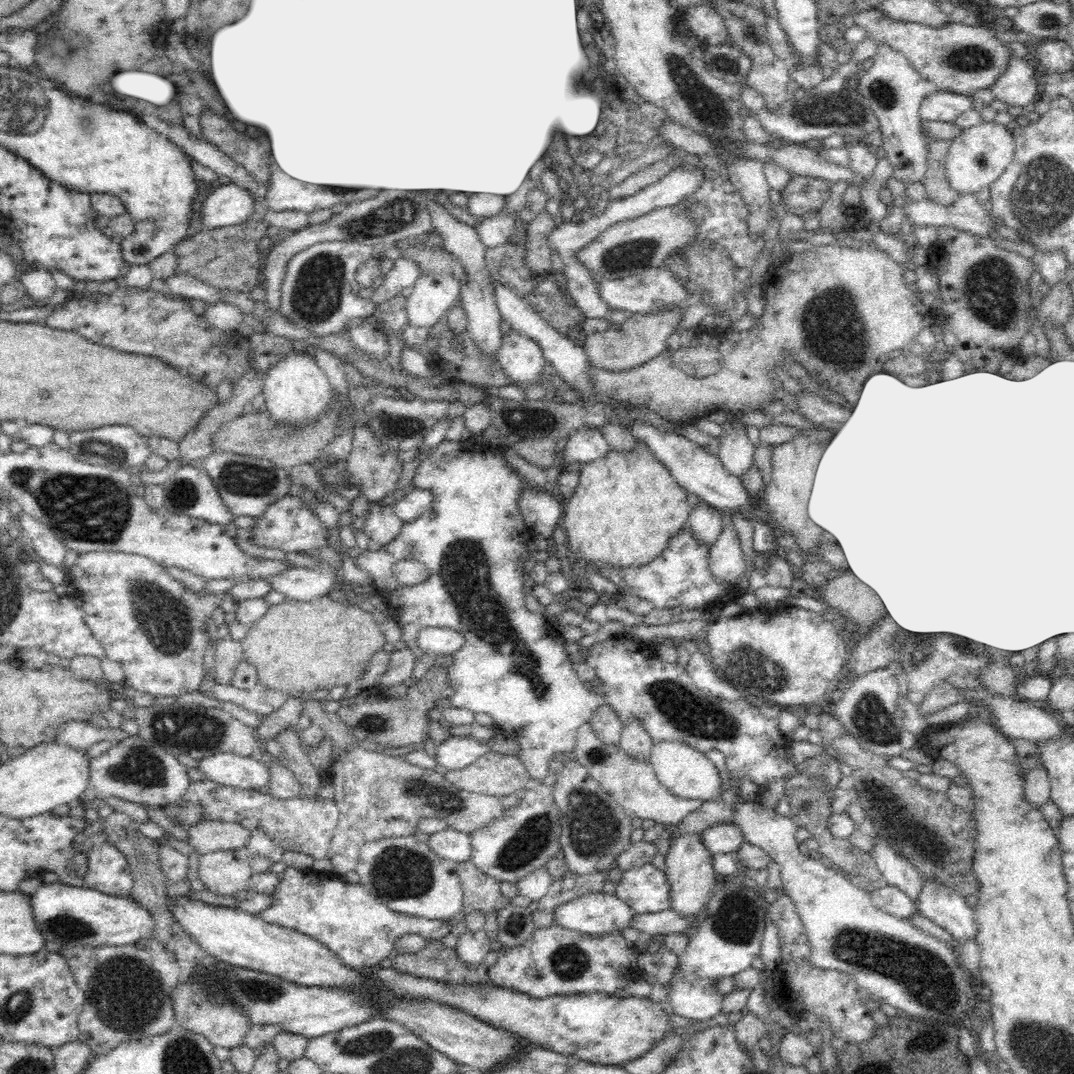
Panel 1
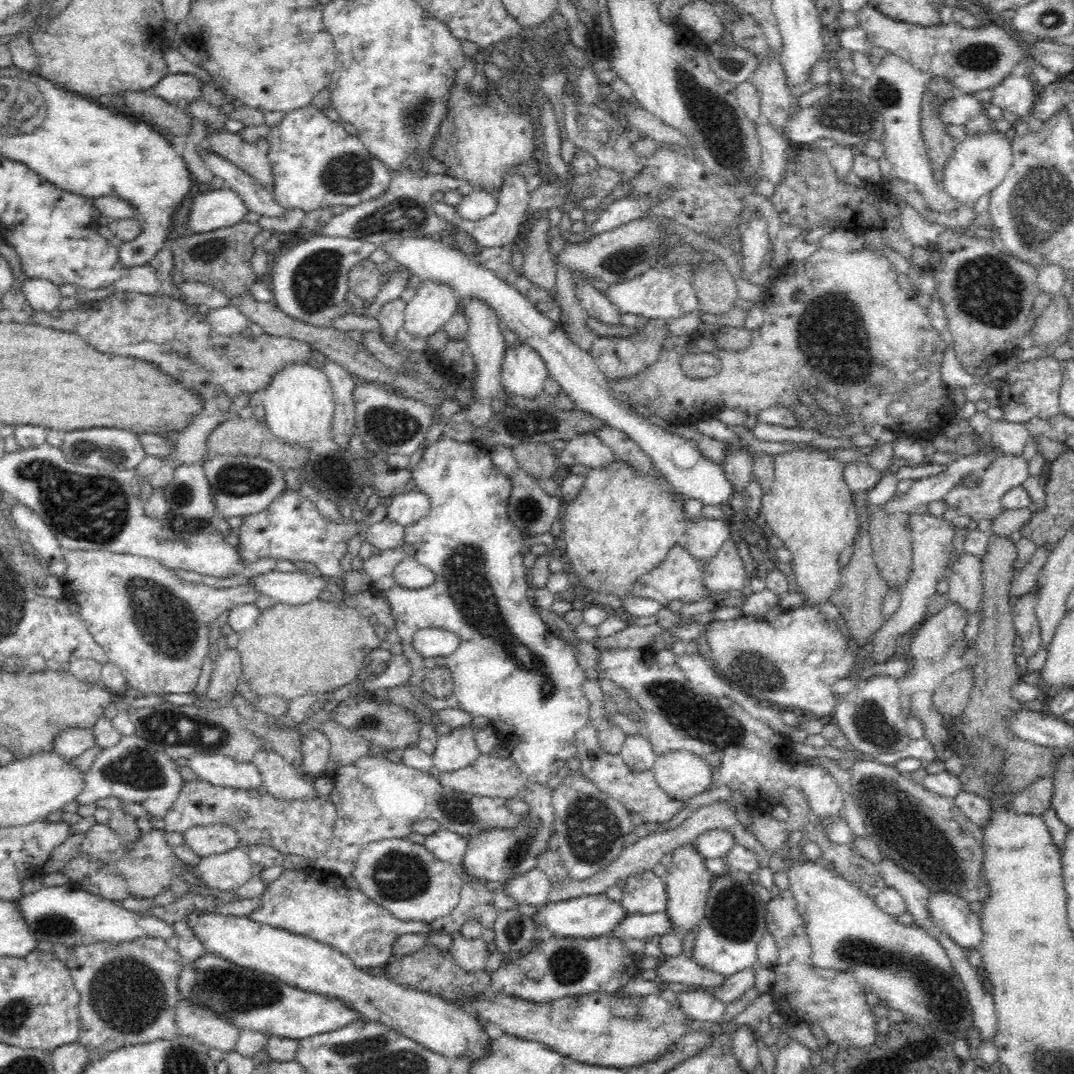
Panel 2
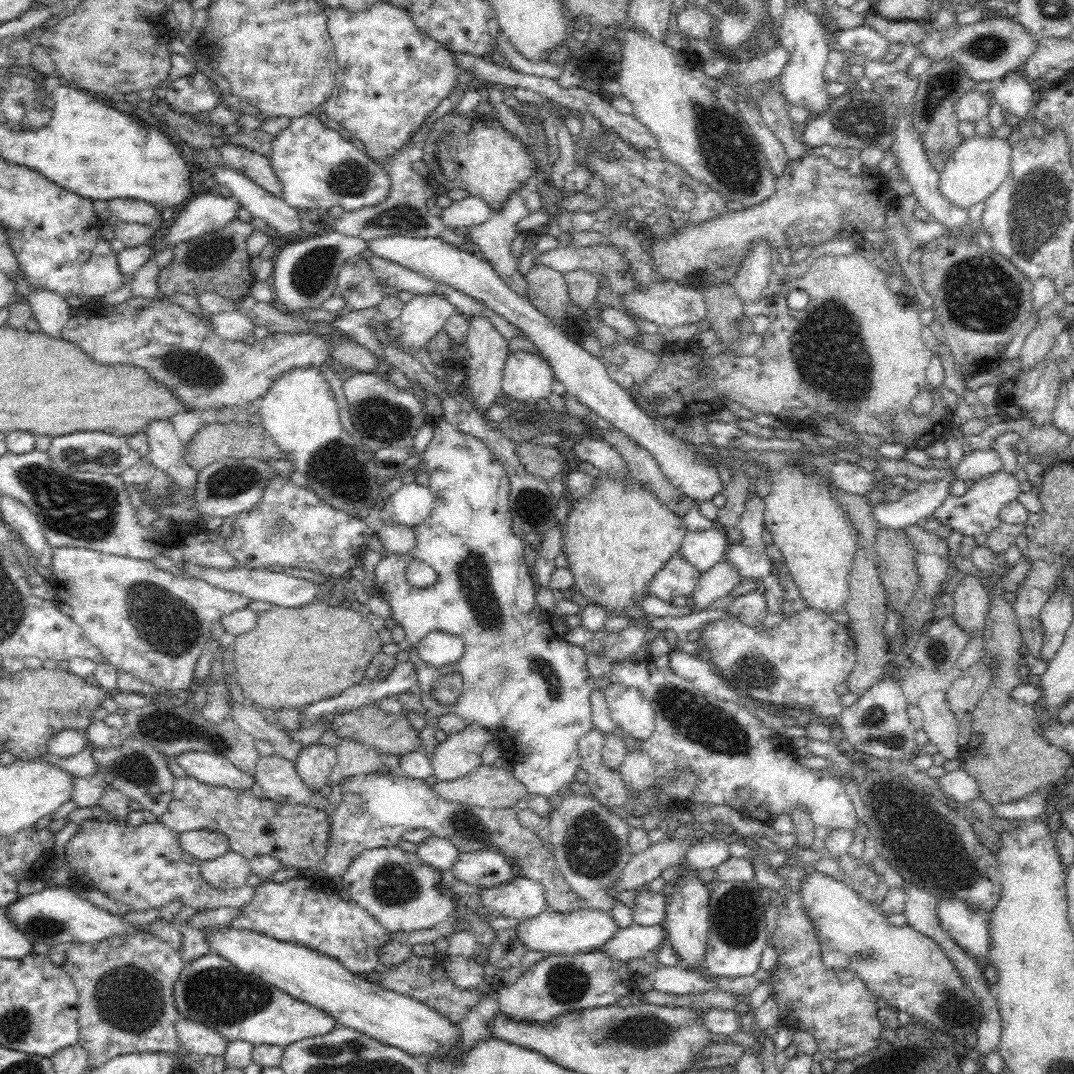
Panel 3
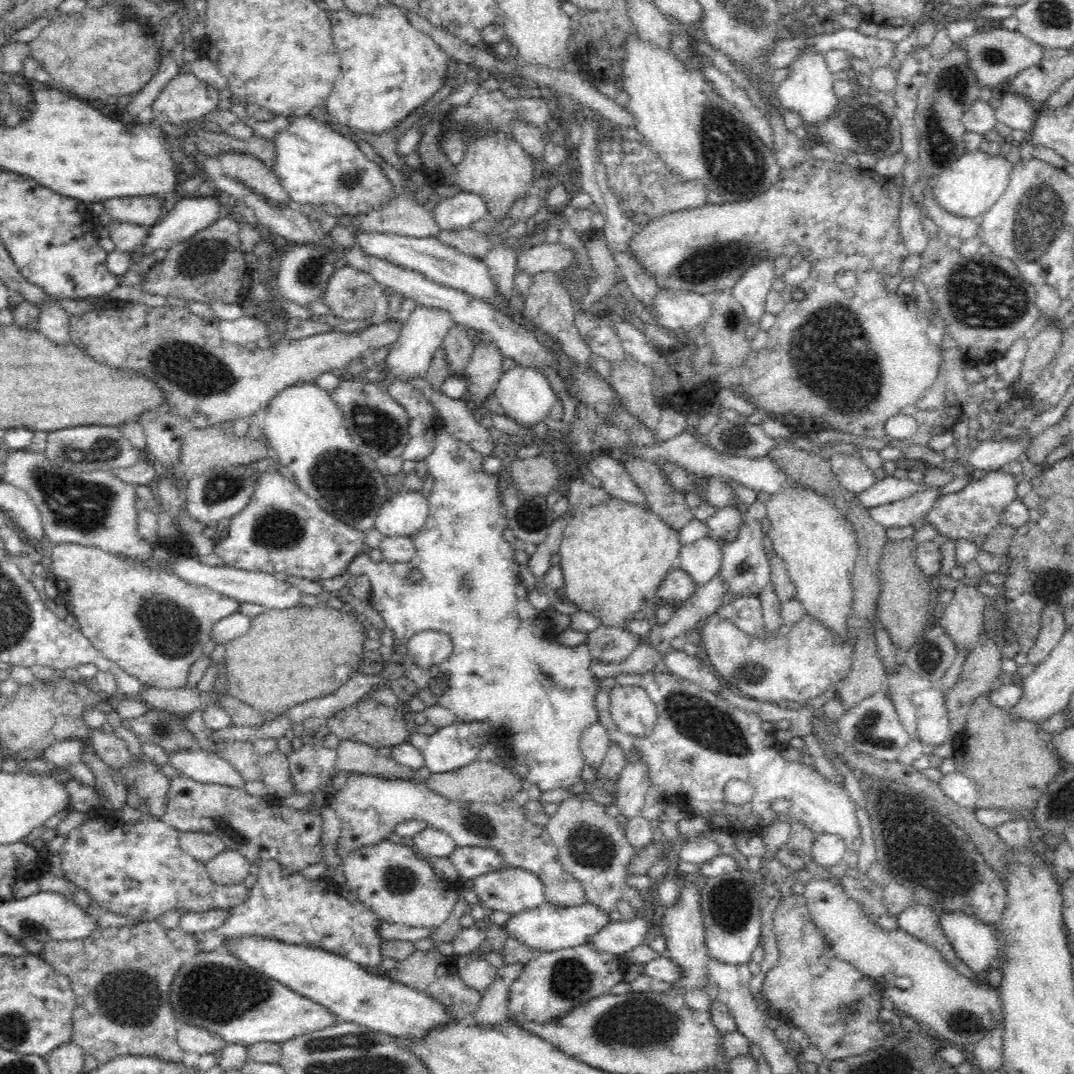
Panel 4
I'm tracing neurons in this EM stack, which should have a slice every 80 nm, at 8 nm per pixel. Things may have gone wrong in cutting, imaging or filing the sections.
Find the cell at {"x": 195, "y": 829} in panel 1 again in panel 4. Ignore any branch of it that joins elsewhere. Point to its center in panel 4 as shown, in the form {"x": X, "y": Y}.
{"x": 201, "y": 846}

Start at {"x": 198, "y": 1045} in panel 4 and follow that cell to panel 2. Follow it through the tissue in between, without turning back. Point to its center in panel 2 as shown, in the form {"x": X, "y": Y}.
{"x": 196, "y": 1023}

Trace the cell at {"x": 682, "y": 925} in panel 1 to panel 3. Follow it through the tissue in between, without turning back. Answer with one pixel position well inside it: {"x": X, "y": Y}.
{"x": 626, "y": 945}

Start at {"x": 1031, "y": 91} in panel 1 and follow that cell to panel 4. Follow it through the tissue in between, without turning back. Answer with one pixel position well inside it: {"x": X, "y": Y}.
{"x": 1012, "y": 110}

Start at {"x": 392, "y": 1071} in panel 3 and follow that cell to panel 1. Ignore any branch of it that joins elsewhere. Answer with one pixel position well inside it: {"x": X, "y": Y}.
{"x": 386, "y": 1057}

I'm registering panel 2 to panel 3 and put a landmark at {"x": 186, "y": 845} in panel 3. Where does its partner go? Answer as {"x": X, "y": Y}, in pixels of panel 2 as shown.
{"x": 187, "y": 844}

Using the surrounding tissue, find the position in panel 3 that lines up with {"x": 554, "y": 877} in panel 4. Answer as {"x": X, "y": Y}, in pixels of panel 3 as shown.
{"x": 553, "y": 887}

